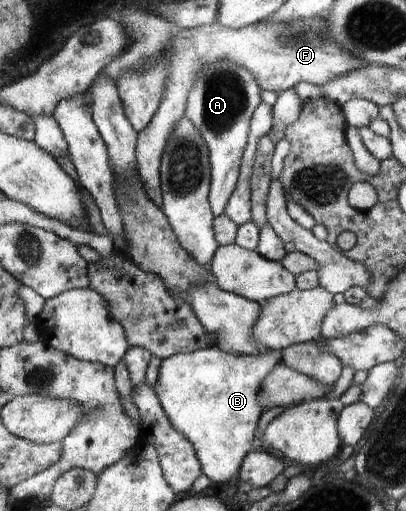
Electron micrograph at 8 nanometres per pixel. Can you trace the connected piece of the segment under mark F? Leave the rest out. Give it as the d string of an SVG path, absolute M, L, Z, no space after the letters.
M323 16L293 25L259 22L237 30L225 28L218 23L197 26L189 30L175 29L168 46L173 48L175 56L171 56L171 72L167 76L161 108L151 124L145 130L137 132L137 146L135 146L139 177L153 204L163 208L161 175L163 154L167 150L167 144L171 142L171 136L175 136L179 124L186 116L189 92L193 90L195 82L199 80L199 74L207 64L233 60L235 64L253 73L264 90L274 91L277 94L304 81L321 88L335 76L367 65L364 61L359 61L358 57L347 53L342 45L334 44L334 41L326 36L325 21L326 18Z

